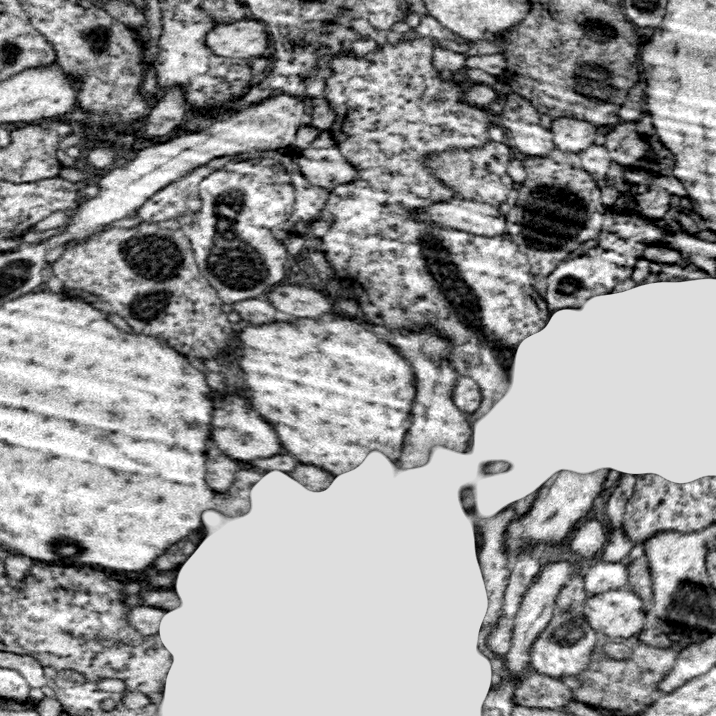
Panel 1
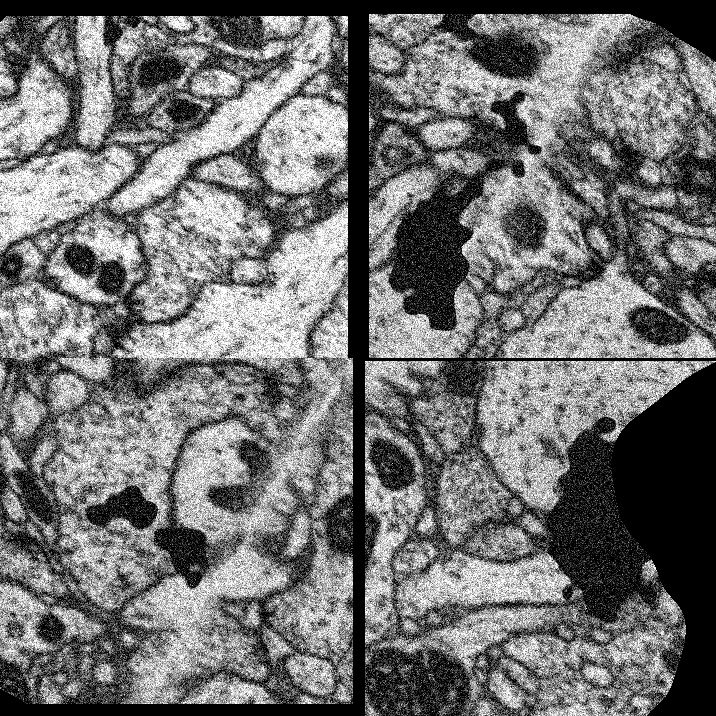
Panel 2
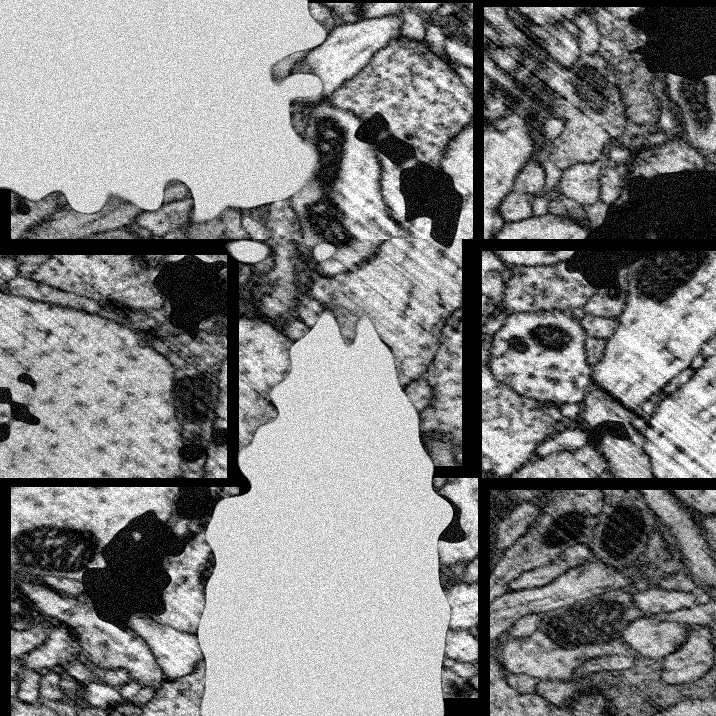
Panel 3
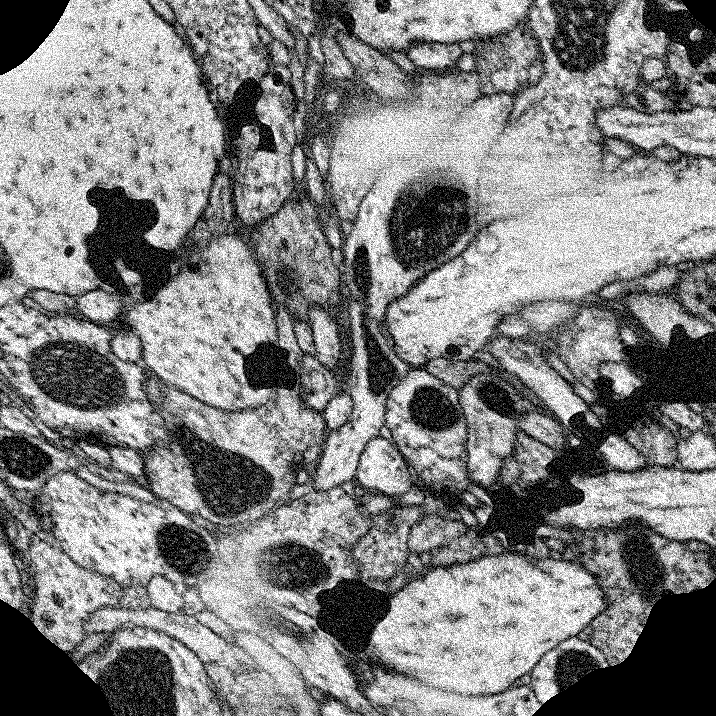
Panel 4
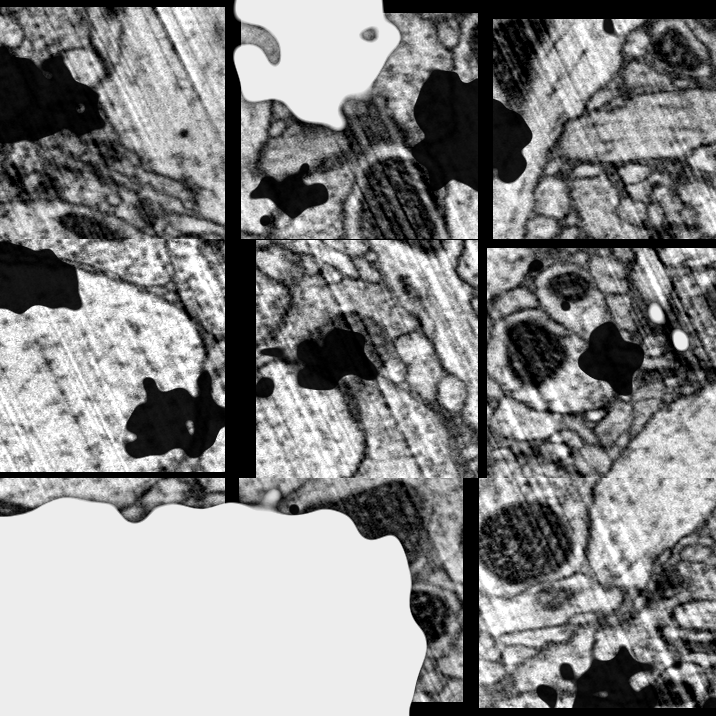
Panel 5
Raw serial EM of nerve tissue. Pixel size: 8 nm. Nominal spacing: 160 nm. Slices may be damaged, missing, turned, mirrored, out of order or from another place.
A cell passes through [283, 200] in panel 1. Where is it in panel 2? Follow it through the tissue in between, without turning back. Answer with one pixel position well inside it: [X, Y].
[341, 583]

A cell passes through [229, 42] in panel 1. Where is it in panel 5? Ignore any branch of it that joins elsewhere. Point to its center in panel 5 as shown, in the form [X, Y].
[78, 70]

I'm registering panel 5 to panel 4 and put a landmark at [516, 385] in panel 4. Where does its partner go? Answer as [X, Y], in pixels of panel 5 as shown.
[575, 267]

